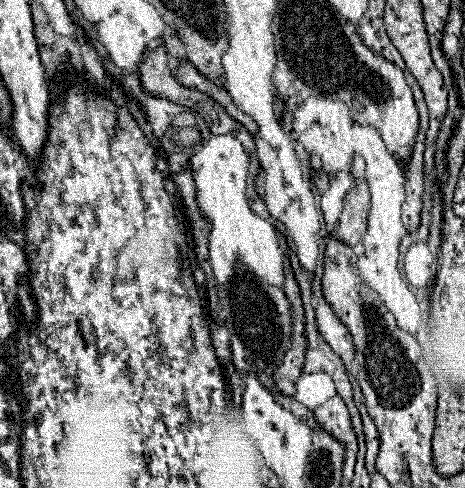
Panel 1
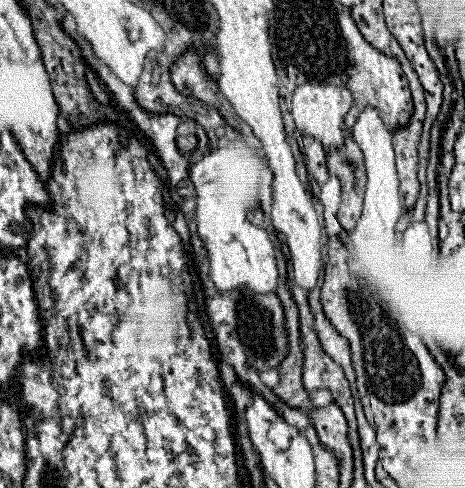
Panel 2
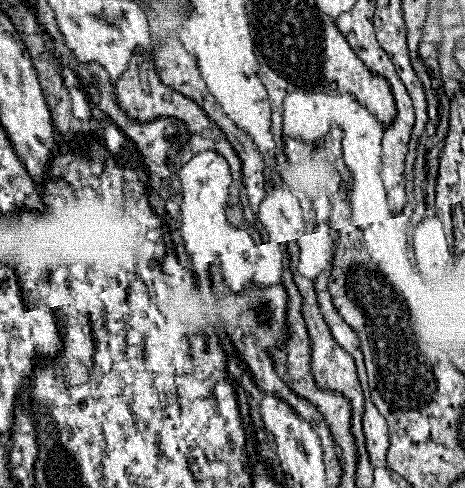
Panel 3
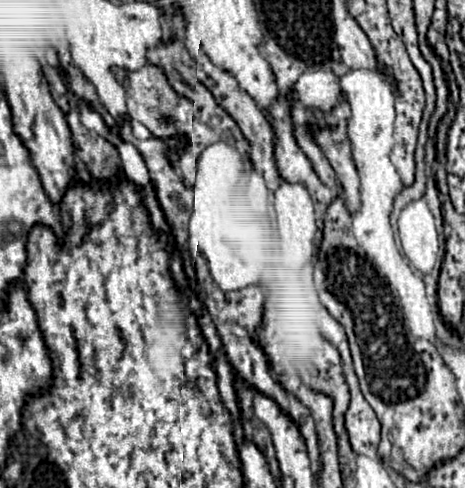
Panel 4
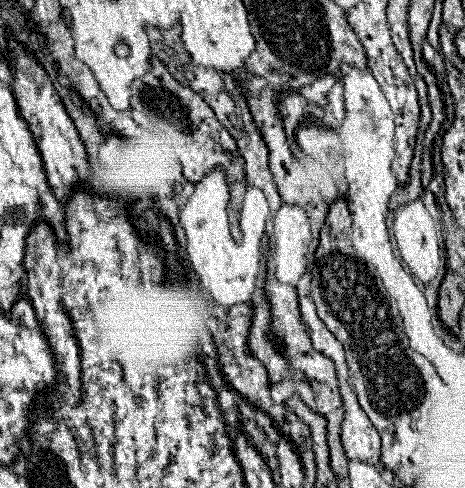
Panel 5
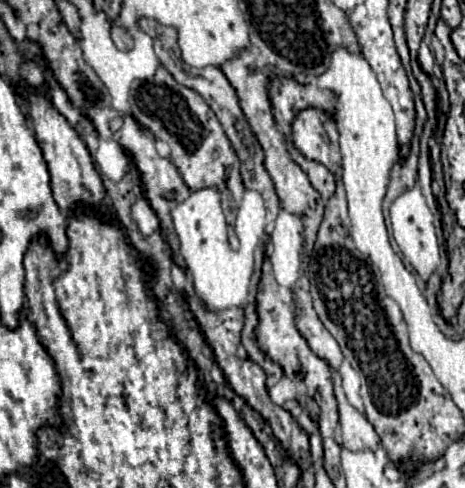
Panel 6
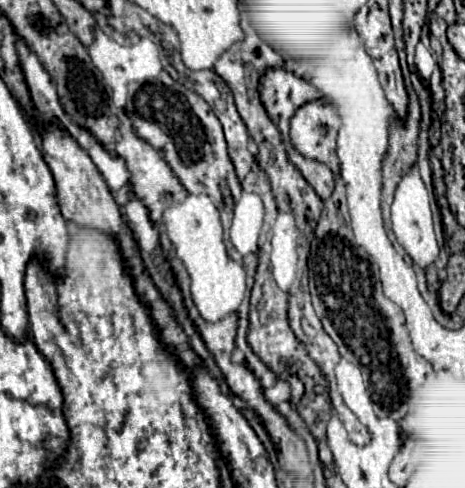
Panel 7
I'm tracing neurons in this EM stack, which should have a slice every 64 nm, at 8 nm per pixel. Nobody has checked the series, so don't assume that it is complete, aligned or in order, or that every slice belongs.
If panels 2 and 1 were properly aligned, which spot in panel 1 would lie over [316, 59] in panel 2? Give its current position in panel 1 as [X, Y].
[318, 68]

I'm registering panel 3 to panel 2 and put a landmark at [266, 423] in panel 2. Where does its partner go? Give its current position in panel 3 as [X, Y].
[276, 410]

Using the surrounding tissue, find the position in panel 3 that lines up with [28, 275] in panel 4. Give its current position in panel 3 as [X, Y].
[17, 266]

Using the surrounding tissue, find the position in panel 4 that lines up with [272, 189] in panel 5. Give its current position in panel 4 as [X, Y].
[273, 176]

